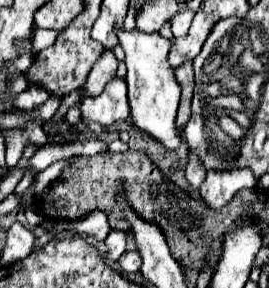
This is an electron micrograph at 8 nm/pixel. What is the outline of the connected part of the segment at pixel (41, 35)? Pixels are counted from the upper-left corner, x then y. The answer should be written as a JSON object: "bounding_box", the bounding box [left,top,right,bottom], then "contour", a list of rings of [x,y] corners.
{"bounding_box":[33,29,57,53],"contour":[[[39,29],[39,31],[35,31],[35,39],[33,39],[33,53],[39,53],[41,49],[45,49],[45,47],[49,47],[55,39],[57,39],[57,31],[45,31],[45,29]]]}

